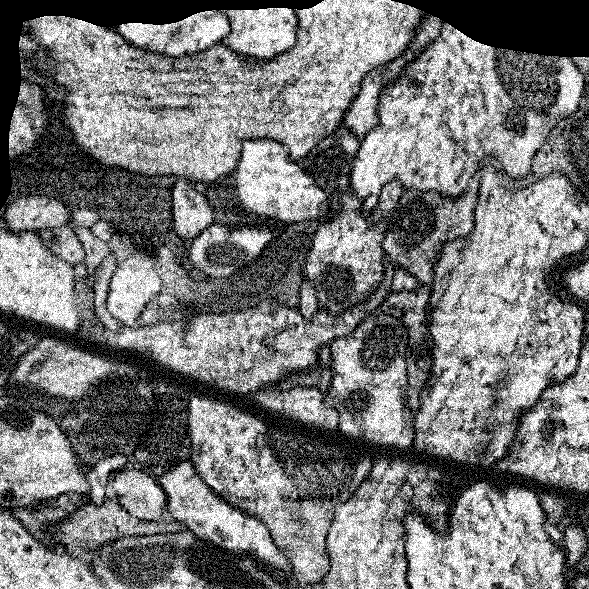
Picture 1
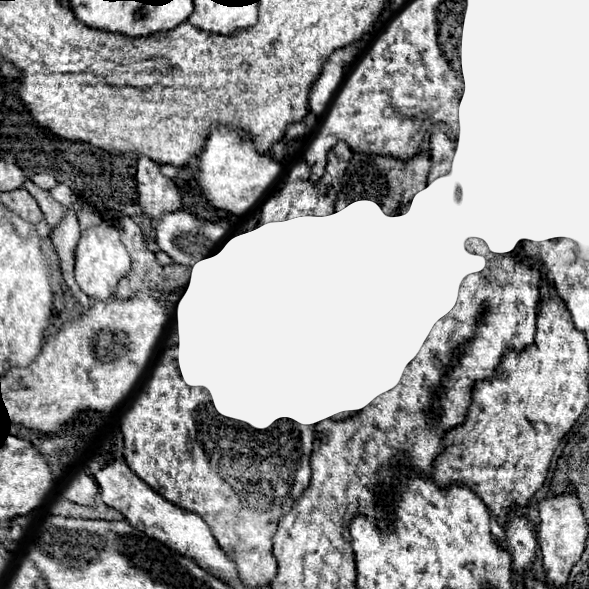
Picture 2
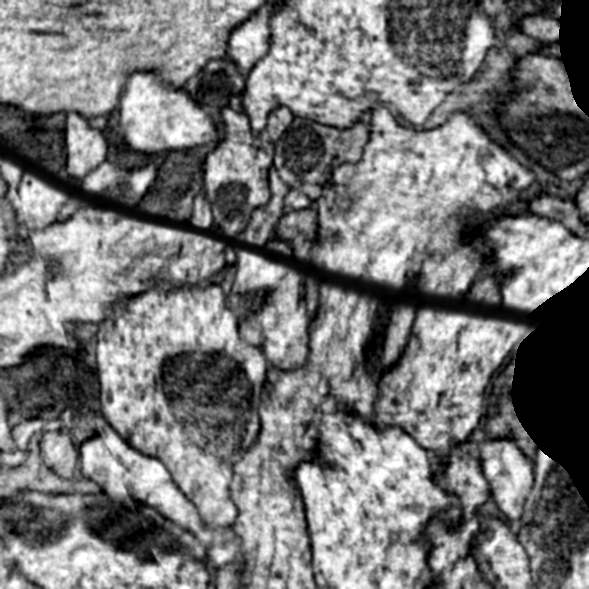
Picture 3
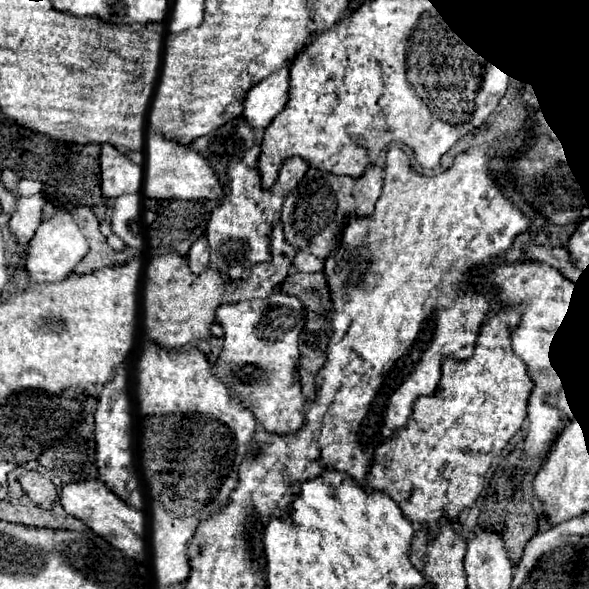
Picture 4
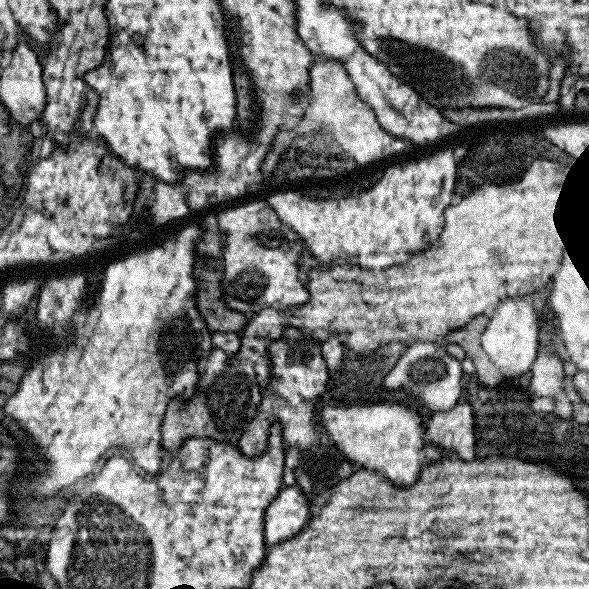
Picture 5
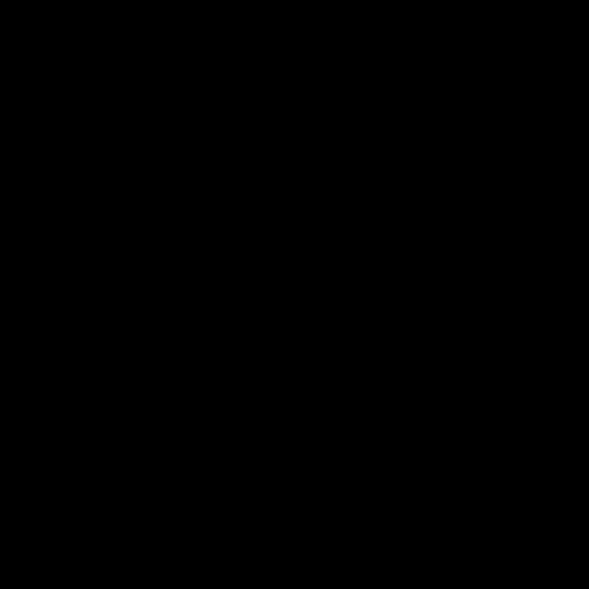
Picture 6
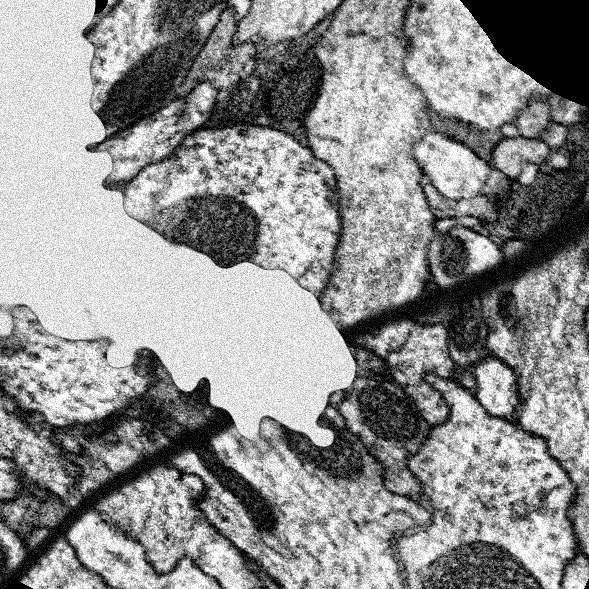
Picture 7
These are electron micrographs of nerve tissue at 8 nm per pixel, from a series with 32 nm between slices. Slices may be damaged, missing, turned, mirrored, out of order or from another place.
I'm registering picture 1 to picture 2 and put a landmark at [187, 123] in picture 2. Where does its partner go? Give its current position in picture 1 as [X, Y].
[220, 140]

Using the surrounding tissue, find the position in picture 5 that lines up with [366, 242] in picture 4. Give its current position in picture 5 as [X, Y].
[171, 366]

